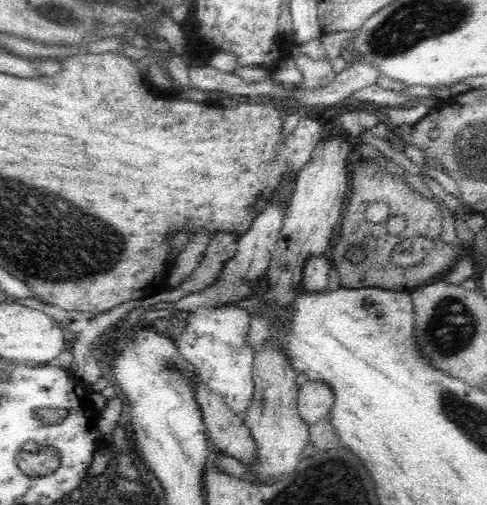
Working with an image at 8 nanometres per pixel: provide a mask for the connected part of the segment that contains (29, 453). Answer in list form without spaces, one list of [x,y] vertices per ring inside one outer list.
[[[49,445],[31,446],[16,455],[16,463],[24,475],[36,477],[56,471],[60,458],[57,449]]]

